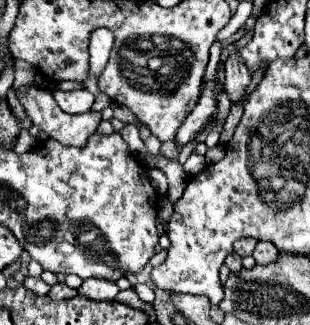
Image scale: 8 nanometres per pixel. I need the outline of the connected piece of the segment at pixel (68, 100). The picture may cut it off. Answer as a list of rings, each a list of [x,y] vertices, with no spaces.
[[[55,90],[53,96],[55,96],[57,104],[61,106],[61,110],[67,114],[83,114],[83,112],[91,110],[91,104],[95,100],[95,96],[87,90],[73,90],[73,92]]]

